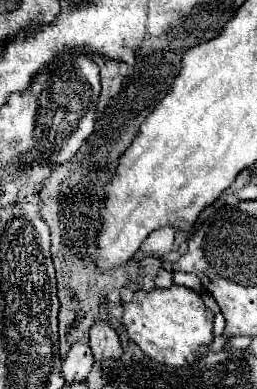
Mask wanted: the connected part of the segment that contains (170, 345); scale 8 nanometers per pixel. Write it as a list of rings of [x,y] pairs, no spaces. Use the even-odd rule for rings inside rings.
[[[173,284],[171,288],[153,288],[151,292],[135,292],[129,302],[123,304],[123,324],[127,328],[129,338],[155,362],[161,362],[165,366],[187,366],[191,362],[197,362],[209,352],[209,346],[213,342],[213,312],[203,304],[201,296],[185,286]]]

